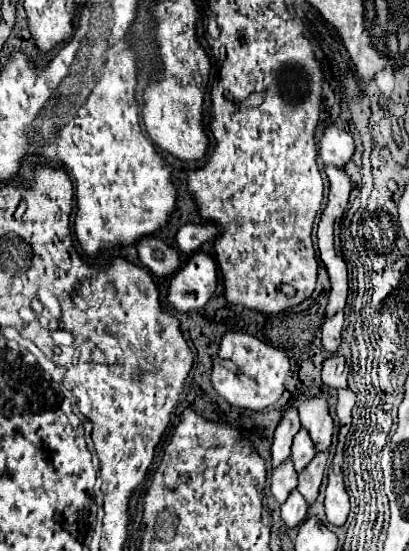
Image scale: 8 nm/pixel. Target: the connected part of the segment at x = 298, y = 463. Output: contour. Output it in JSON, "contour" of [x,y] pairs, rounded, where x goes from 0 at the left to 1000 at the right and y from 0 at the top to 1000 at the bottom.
{"contour":[[[733,779],[729,782],[729,789],[719,793],[719,808],[714,808],[714,837],[719,837],[719,848],[724,848],[724,855],[733,858],[763,833],[768,833],[768,826],[773,826],[773,819],[768,819],[768,811],[763,811],[763,797],[758,797],[758,789],[753,789],[753,782],[743,782],[743,779]]]}

